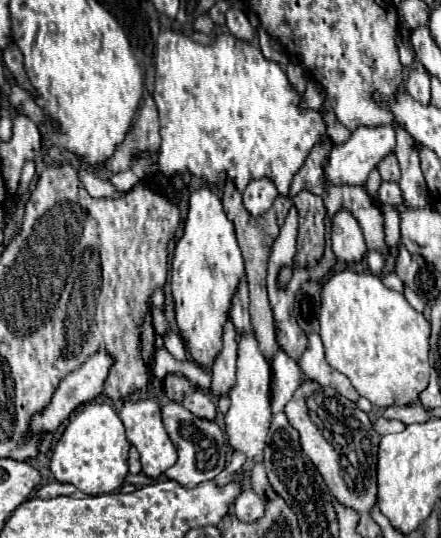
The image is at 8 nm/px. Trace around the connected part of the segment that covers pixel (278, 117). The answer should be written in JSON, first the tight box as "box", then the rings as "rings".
{"box":[153,30,327,194],"rings":[[[165,30],[157,42],[155,62],[155,94],[153,100],[161,118],[161,150],[159,170],[163,176],[173,172],[189,172],[207,184],[233,182],[239,192],[255,178],[269,178],[279,194],[289,194],[289,184],[303,166],[311,148],[327,136],[321,114],[315,110],[301,110],[301,96],[289,84],[285,72],[277,62],[263,58],[259,44],[239,40],[231,34],[217,36],[217,42],[203,46],[193,38]]]}

